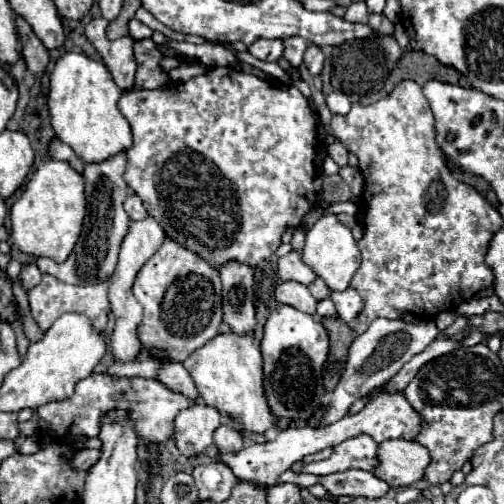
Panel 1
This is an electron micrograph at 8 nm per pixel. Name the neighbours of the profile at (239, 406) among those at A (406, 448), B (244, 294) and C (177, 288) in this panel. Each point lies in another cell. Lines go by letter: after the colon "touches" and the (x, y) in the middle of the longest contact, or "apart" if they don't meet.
A: apart
B: touches (241, 333)
C: touches (200, 347)

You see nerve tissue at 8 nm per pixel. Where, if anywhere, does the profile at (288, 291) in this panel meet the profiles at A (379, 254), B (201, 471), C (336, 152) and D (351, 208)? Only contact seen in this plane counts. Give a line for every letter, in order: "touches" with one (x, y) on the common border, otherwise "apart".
A: apart
B: apart
C: apart
D: apart

